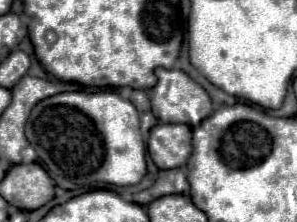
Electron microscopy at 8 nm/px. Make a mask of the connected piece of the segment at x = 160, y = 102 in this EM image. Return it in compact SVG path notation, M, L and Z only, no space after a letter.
M156 68L154 74L158 78L158 84L150 90L150 100L152 100L154 116L160 122L184 122L196 128L204 118L208 118L208 114L212 112L212 100L206 94L206 90L198 82L194 82L186 72Z

